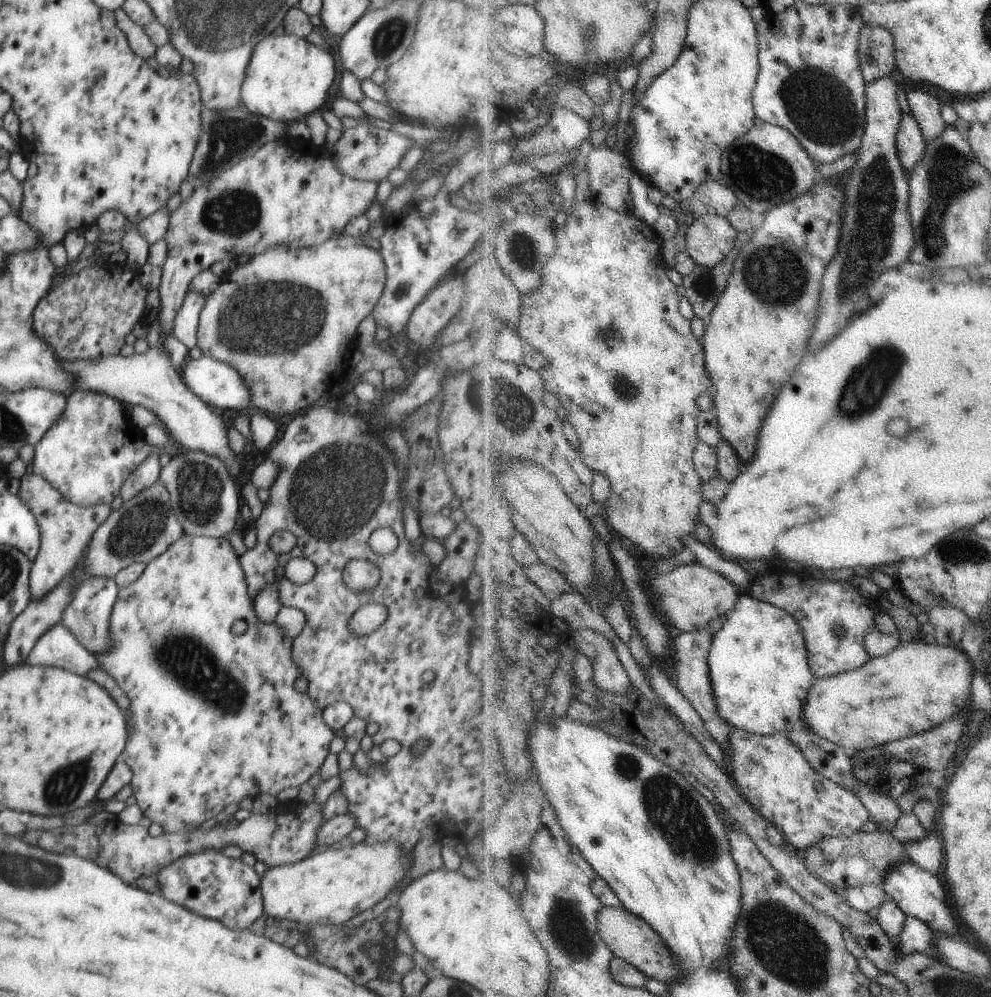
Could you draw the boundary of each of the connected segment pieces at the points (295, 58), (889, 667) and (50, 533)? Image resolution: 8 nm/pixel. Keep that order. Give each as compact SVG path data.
M270 34L260 40L248 60L240 88L241 103L252 113L283 123L304 121L328 100L336 64L326 49L292 34Z
M905 639L891 653L859 669L817 679L803 718L812 731L851 753L920 736L964 710L972 680L966 655L960 646Z
M36 473L25 474L20 480L18 495L22 504L34 514L40 528L40 548L36 560L31 564L29 586L31 598L42 600L52 592L59 582L76 568L89 547L94 532L110 516L110 504L81 507L72 504L58 489L55 489L43 476Z

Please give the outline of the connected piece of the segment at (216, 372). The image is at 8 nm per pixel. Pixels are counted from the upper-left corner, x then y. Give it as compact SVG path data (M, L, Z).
M204 354L198 359L188 356L182 364L180 375L186 388L208 406L216 406L220 410L232 410L232 412L248 412L252 409L252 398L250 398L250 390L248 390L246 382L232 366L225 362Z

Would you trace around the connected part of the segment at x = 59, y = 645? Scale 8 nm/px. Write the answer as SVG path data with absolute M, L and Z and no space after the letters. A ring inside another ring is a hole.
M58 622L38 638L25 664L58 667L83 677L92 670L100 669L98 656L86 650L62 622Z

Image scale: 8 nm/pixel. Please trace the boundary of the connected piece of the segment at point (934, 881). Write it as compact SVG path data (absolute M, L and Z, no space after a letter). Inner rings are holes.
M913 862L900 864L898 868L894 868L888 874L885 890L891 899L896 900L900 904L900 908L904 912L907 912L910 916L924 920L930 926L930 930L933 930L935 933L944 934L948 938L956 938L958 922L954 920L954 916L950 912L950 906L946 904L944 886L942 886L942 882L936 876L926 872L925 868Z

